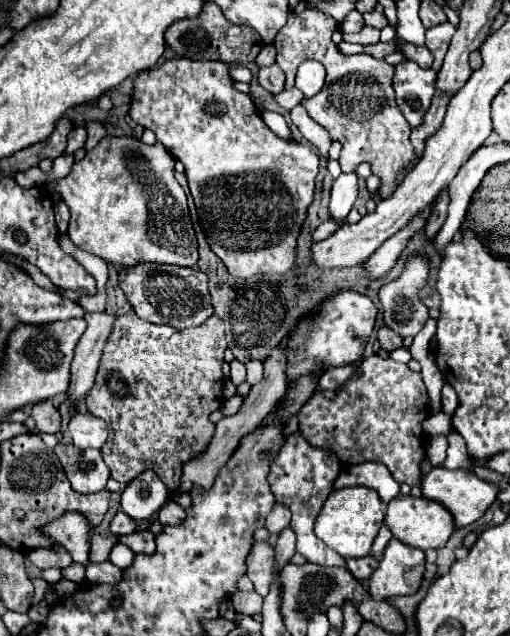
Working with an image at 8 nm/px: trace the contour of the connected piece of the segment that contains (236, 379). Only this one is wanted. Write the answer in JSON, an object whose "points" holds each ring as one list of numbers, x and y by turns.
{"points":[[239,361,231,363,231,381,239,387,241,383,245,383,245,365]]}

